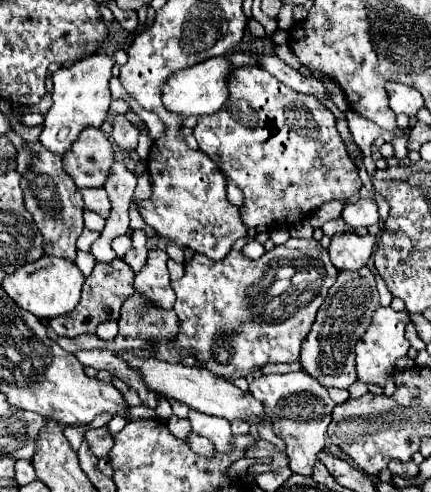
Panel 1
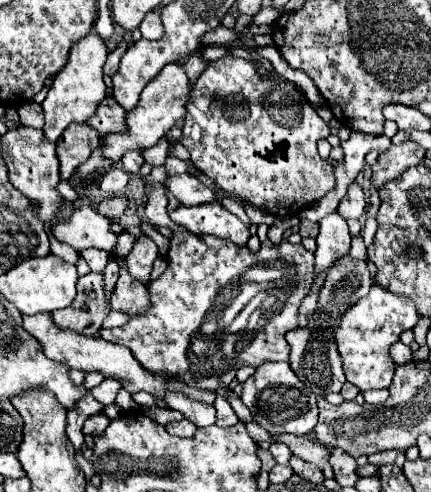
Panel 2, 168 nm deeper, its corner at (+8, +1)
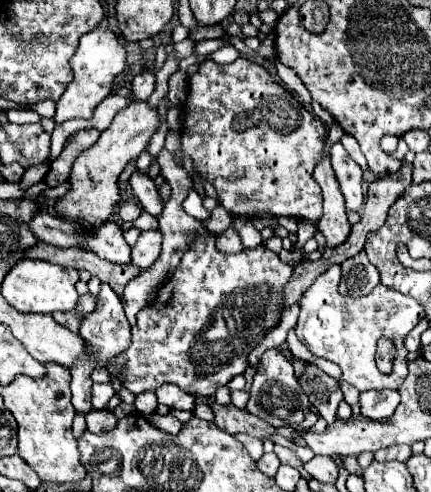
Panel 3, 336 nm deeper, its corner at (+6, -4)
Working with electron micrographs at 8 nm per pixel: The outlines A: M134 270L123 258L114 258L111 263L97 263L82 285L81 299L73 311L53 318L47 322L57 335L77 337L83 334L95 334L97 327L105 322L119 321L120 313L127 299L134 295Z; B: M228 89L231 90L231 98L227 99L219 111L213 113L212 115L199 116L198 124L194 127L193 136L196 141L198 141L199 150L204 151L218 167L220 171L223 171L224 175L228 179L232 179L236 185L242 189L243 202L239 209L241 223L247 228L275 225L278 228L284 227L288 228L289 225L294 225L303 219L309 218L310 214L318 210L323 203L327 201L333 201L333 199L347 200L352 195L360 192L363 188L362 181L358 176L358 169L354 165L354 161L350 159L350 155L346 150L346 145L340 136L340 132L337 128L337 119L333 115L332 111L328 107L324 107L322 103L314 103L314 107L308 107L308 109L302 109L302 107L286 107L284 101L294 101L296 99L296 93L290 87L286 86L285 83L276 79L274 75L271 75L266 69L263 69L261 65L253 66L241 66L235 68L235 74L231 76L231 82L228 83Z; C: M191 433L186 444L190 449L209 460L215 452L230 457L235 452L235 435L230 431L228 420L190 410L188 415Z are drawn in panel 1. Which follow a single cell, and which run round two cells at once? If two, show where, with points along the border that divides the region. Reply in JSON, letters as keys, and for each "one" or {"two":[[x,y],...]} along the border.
{"A":"one","B":"one","C":{"two":[[191,433],[194,432],[204,436],[212,444],[215,451]]}}

